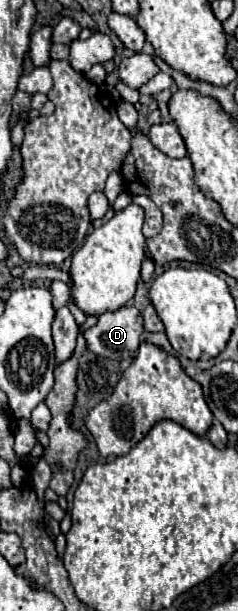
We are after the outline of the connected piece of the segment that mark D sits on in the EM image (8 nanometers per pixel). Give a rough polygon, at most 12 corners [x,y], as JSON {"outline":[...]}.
{"outline":[[135,306],[105,312],[85,330],[105,358],[133,358],[143,334]]}

